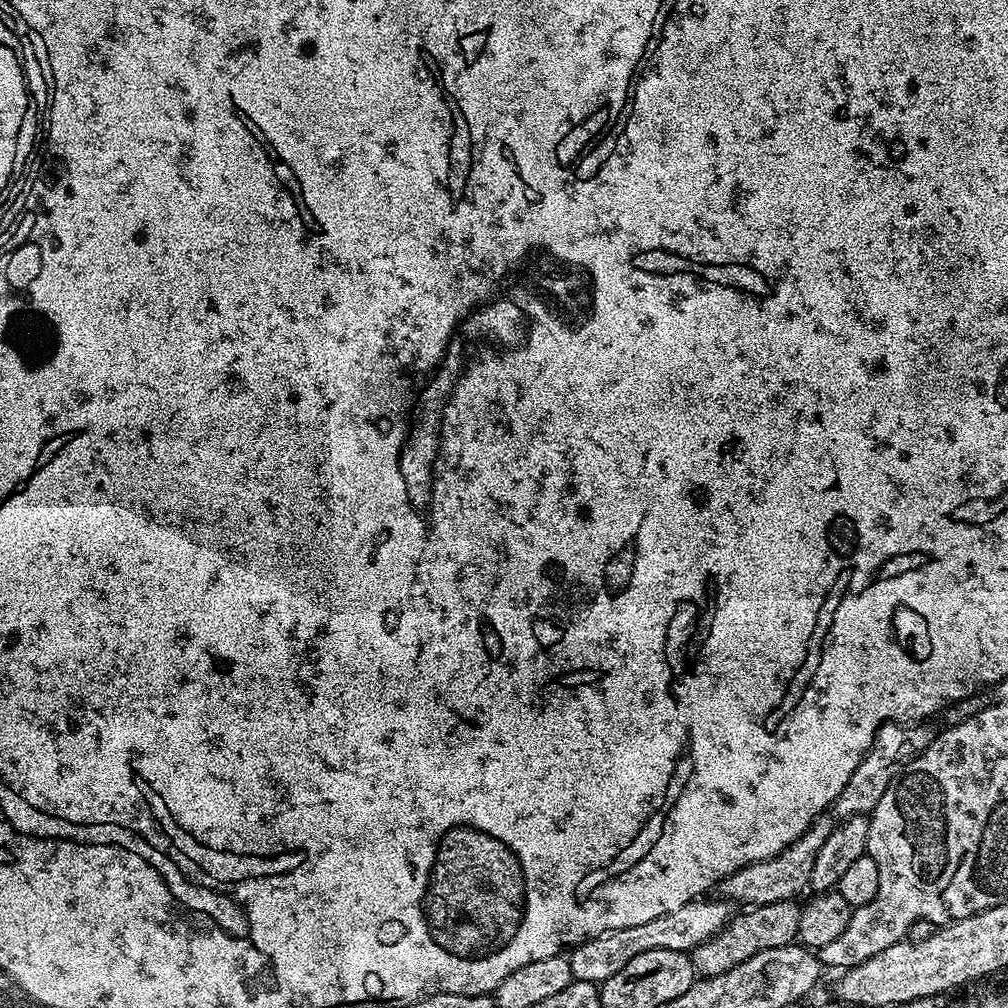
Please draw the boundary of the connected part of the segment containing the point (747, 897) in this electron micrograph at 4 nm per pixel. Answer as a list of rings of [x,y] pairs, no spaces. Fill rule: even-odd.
[[[828,814],[817,816],[811,826],[801,834],[800,839],[794,841],[790,847],[782,850],[777,856],[747,864],[746,867],[739,868],[737,872],[731,872],[727,878],[720,881],[718,892],[721,894],[719,895],[729,896],[729,898],[724,898],[729,901],[737,900],[738,903],[744,904],[740,906],[796,900],[799,892],[808,888],[810,870],[814,870],[814,858],[818,858],[818,850],[822,850],[822,842],[826,842],[826,838],[830,838],[832,833],[834,820],[831,815],[829,816]]]

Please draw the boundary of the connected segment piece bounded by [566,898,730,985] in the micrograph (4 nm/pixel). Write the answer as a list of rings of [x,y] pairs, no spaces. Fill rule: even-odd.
[[[701,898],[670,914],[662,914],[662,918],[654,918],[654,922],[646,922],[643,926],[607,932],[604,936],[595,936],[593,940],[584,940],[577,944],[566,956],[573,980],[588,980],[599,985],[606,978],[610,978],[610,974],[618,974],[618,970],[622,970],[622,966],[626,966],[630,958],[646,954],[646,950],[682,950],[691,953],[693,948],[710,939],[715,932],[723,930],[730,919],[727,903],[719,899],[708,899],[710,898]]]

